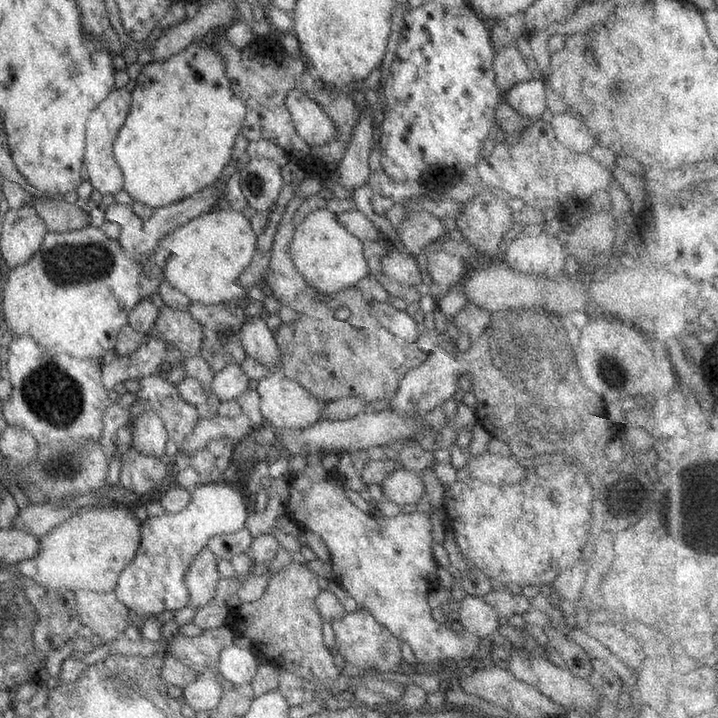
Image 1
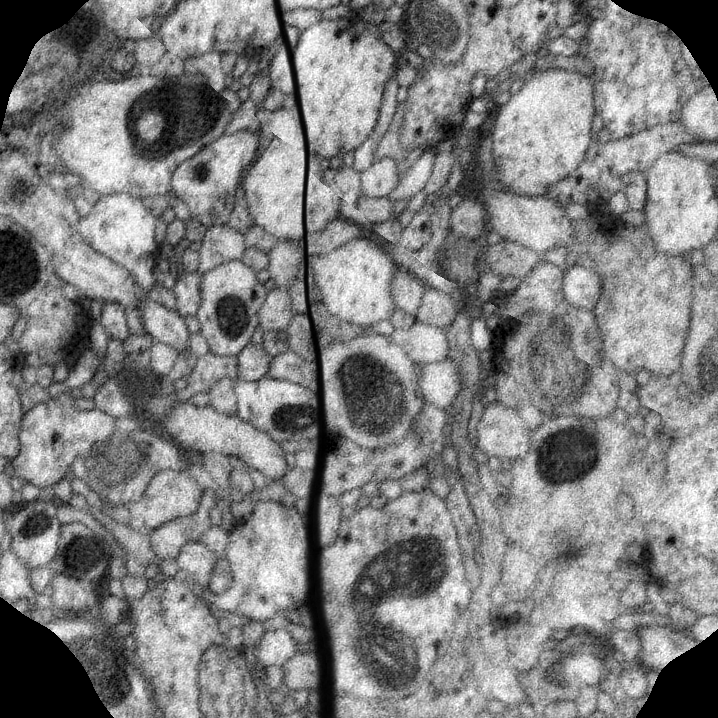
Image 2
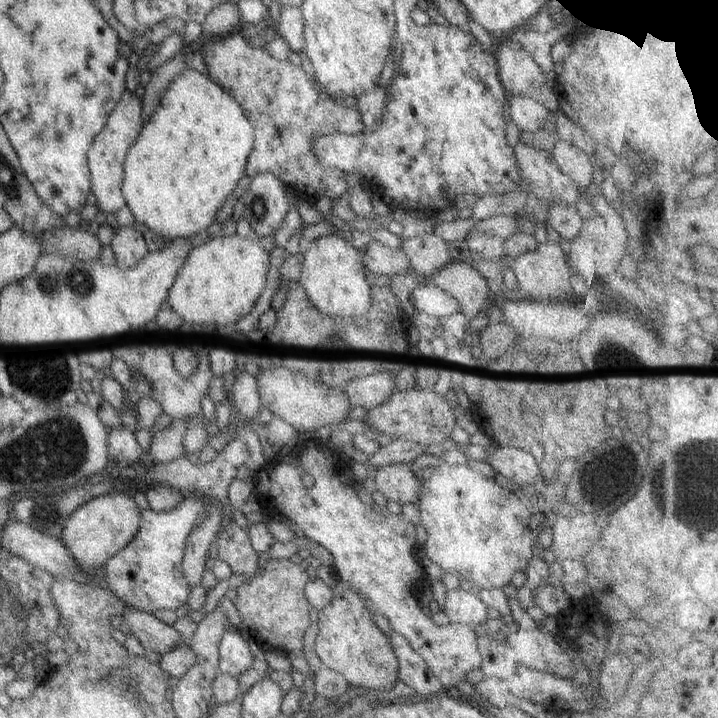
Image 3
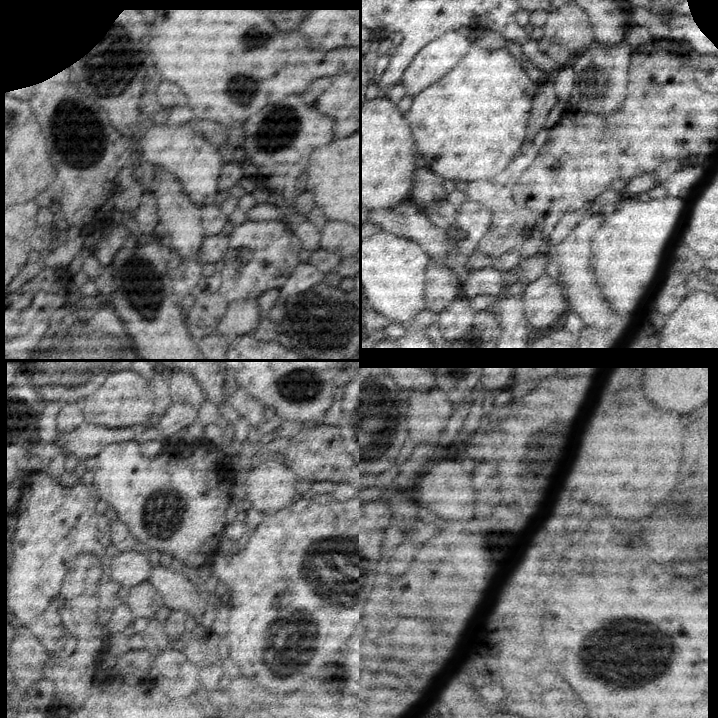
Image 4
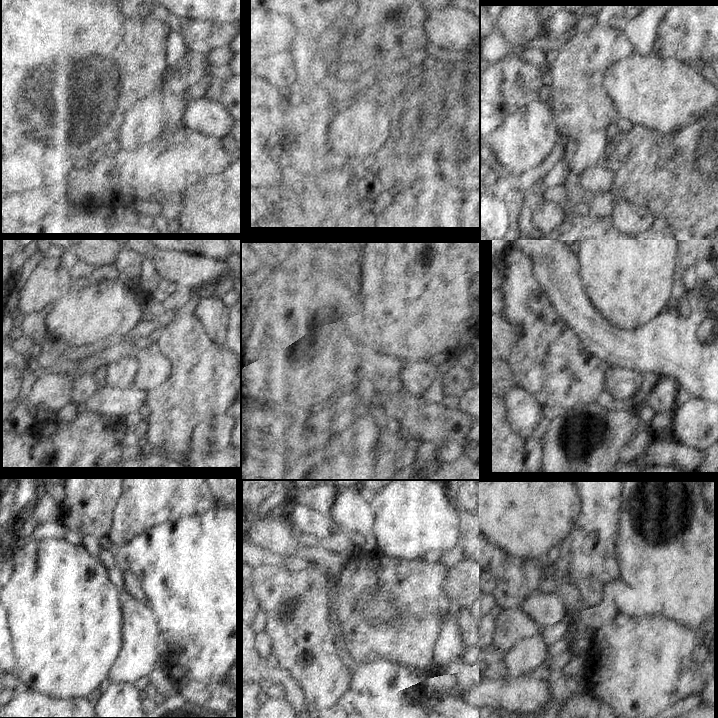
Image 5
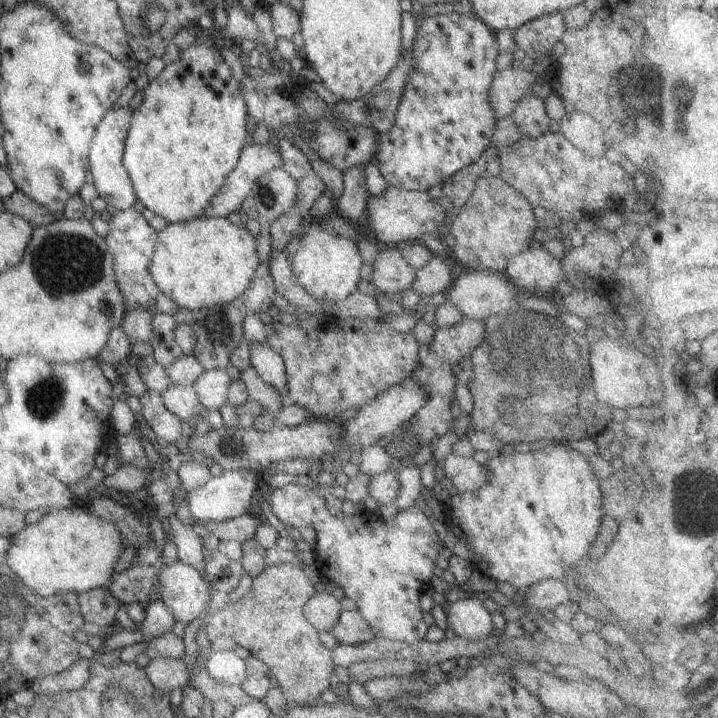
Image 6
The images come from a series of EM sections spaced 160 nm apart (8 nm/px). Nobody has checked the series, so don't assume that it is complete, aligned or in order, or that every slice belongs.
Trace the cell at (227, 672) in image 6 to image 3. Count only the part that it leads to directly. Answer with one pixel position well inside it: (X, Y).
(233, 656)

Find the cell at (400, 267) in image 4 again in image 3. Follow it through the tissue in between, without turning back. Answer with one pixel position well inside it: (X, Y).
(333, 274)

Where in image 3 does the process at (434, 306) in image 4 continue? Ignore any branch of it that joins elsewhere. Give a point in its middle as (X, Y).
(426, 299)

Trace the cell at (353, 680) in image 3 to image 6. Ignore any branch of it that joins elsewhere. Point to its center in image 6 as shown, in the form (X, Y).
(350, 629)

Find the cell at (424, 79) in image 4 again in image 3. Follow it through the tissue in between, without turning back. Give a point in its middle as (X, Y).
(106, 155)

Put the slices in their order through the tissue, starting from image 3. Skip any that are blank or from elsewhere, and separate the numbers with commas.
3, 1, 6, 5, 2, 4

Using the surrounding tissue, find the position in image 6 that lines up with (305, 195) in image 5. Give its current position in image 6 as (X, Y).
(672, 451)

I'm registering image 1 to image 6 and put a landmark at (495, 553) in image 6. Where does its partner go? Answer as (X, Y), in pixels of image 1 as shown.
(503, 557)

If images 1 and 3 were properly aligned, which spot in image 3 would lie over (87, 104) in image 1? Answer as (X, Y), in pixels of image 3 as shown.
(93, 127)

